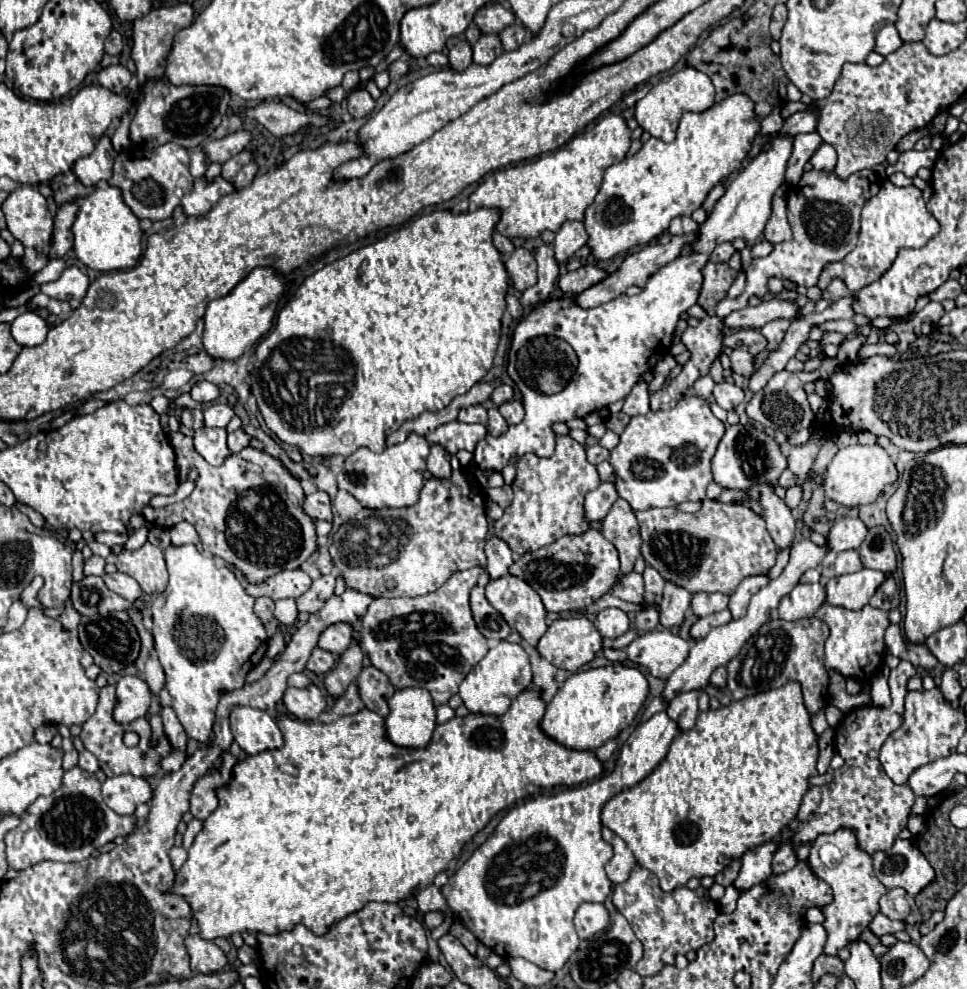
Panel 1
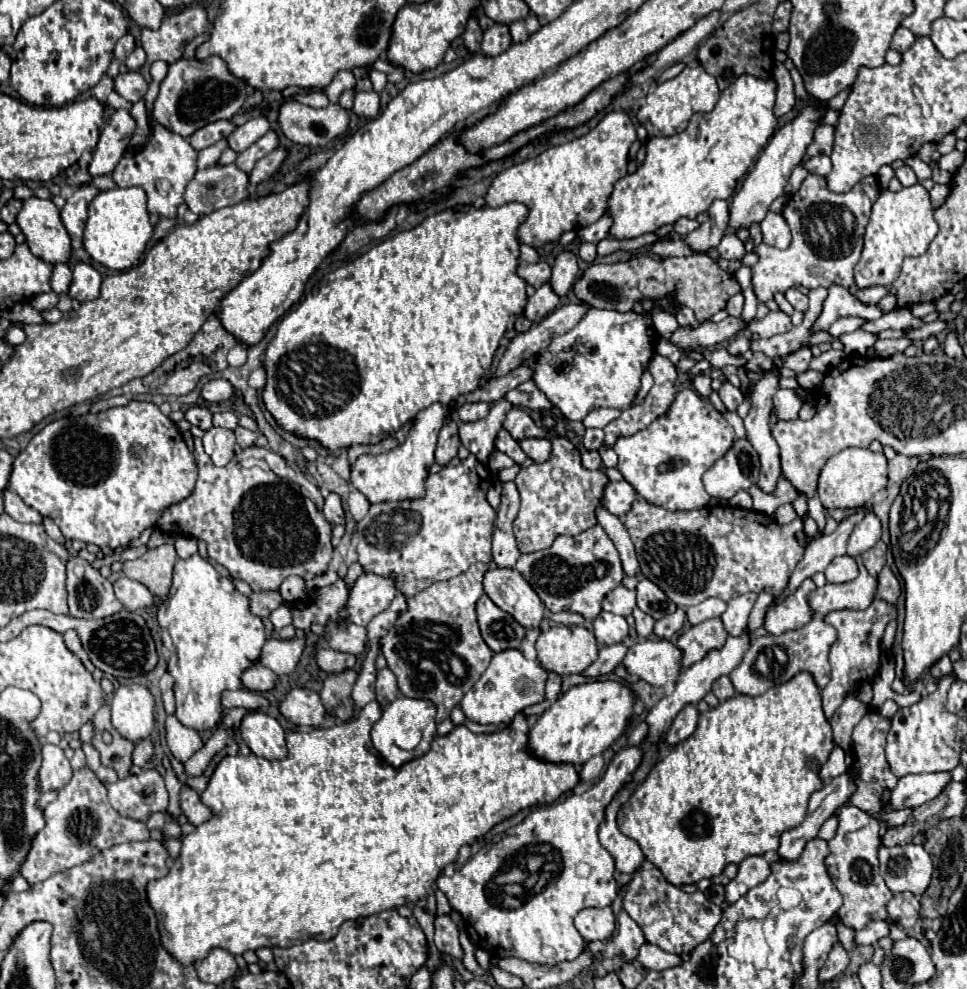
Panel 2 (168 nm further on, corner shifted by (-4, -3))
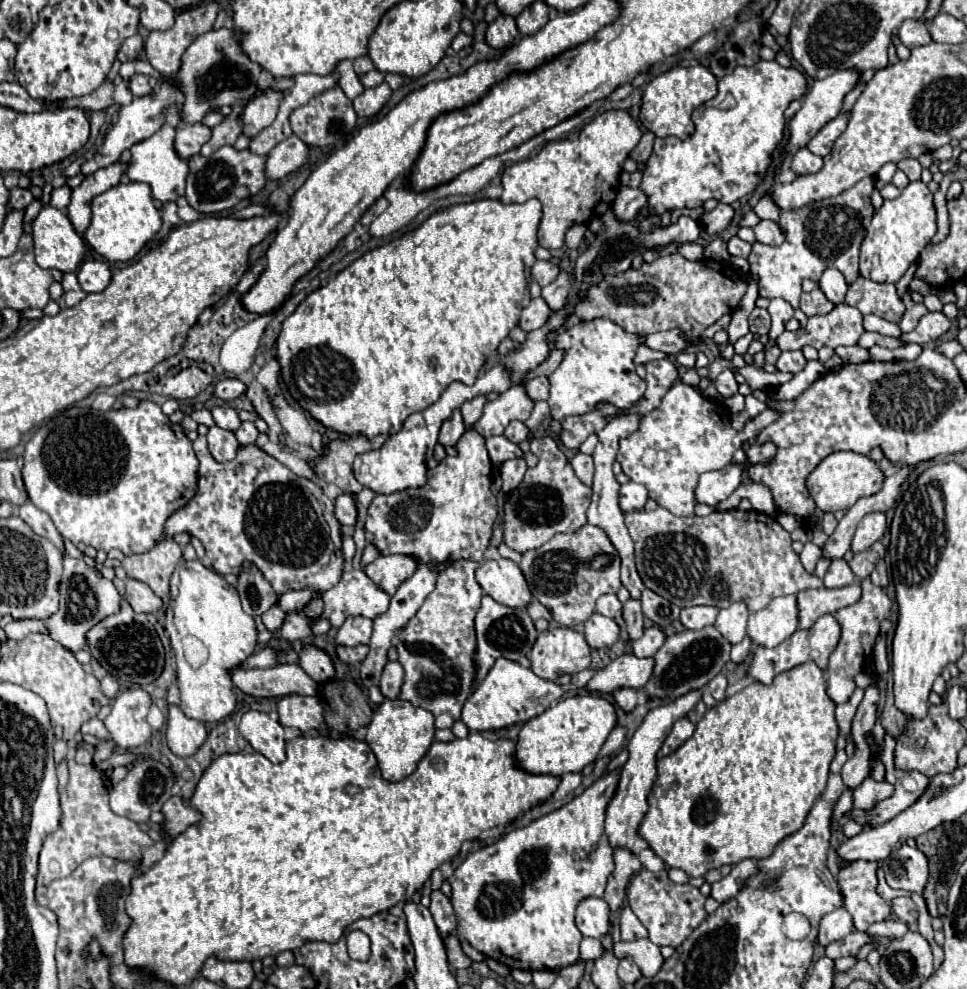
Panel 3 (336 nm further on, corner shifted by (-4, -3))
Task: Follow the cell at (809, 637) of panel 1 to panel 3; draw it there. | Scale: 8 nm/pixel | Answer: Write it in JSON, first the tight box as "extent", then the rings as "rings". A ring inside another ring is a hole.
{"extent":[746,615,840,685],"rings":[[[822,615],[810,629],[798,629],[794,631],[794,635],[790,639],[786,639],[784,643],[780,643],[778,647],[774,649],[768,649],[768,647],[760,647],[756,645],[754,649],[754,655],[752,655],[752,661],[746,669],[746,677],[752,677],[754,681],[762,683],[762,685],[770,685],[772,679],[784,671],[790,671],[792,667],[796,665],[802,665],[806,661],[814,661],[822,671],[826,671],[828,667],[828,657],[830,653],[834,651],[836,643],[840,639],[840,625],[838,621],[832,617],[832,615]]]}

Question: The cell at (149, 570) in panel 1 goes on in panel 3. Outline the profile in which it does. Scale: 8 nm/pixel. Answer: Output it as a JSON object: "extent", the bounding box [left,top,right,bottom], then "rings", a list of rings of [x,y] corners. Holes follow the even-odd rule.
{"extent":[122,539,182,599],"rings":[[[166,539],[140,555],[128,555],[122,561],[128,577],[146,583],[160,599],[168,599],[170,575],[182,557],[182,549],[174,539]]]}

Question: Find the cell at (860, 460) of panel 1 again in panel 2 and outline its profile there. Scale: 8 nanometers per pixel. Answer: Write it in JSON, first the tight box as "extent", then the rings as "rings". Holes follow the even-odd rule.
{"extent":[818,449,886,509],"rings":[[[844,449],[830,457],[820,471],[818,497],[826,509],[856,509],[866,505],[880,489],[886,487],[886,457],[870,449]]]}

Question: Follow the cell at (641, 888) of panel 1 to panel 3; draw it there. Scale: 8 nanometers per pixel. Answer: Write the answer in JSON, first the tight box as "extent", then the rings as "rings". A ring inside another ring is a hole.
{"extent":[628,869,708,947],"rings":[[[642,869],[636,873],[628,885],[628,905],[634,911],[634,915],[640,919],[640,923],[648,929],[648,939],[660,947],[670,945],[678,947],[682,941],[708,917],[704,909],[706,897],[692,885],[678,885],[672,883],[668,877],[668,871],[648,871]]]}

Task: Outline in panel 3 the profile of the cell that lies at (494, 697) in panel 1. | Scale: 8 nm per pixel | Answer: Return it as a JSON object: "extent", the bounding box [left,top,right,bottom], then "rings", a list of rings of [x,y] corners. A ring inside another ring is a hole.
{"extent":[462,659,564,731],"rings":[[[498,659],[484,681],[480,681],[468,701],[462,707],[462,721],[468,725],[470,731],[492,731],[510,727],[518,721],[528,721],[540,713],[544,713],[556,699],[564,695],[564,687],[556,685],[554,681],[546,681],[538,677],[532,669],[522,667],[518,661],[512,659]]]}

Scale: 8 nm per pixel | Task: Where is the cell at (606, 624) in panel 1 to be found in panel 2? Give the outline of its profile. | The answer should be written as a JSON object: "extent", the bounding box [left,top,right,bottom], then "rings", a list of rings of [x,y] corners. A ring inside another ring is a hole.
{"extent":[592,611,628,645],"rings":[[[602,611],[594,623],[592,623],[592,631],[596,635],[596,641],[600,645],[614,645],[620,643],[626,635],[628,635],[628,623],[624,617],[614,615],[614,613],[606,613]]]}

